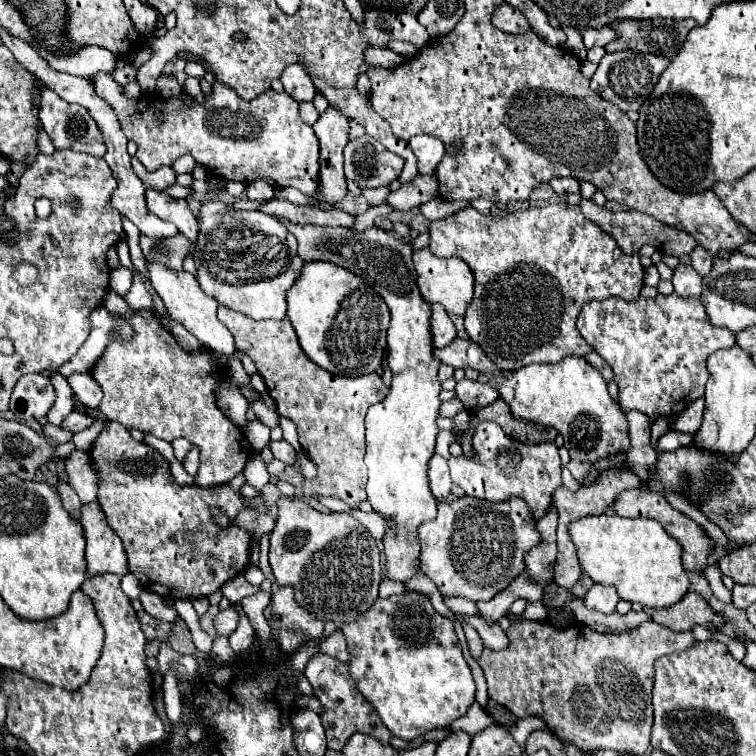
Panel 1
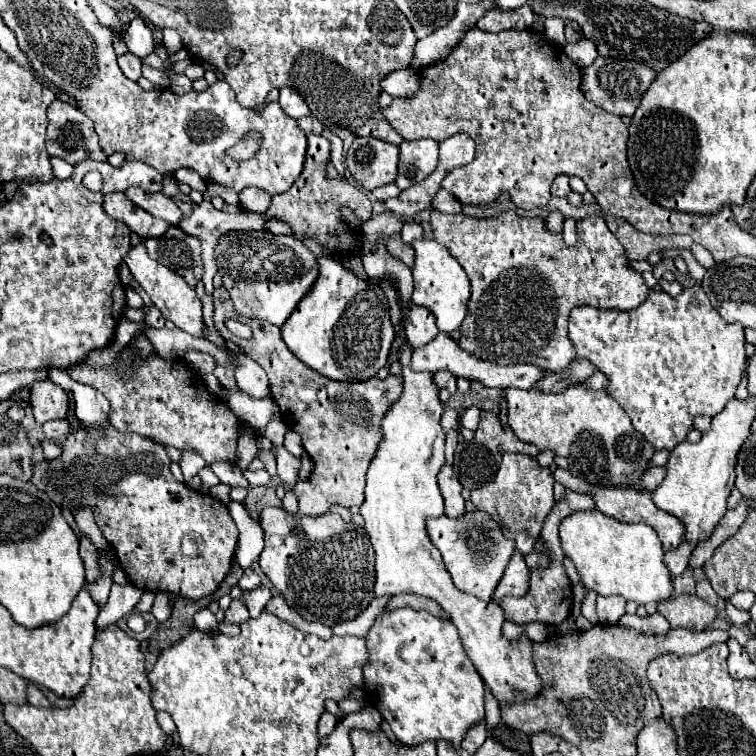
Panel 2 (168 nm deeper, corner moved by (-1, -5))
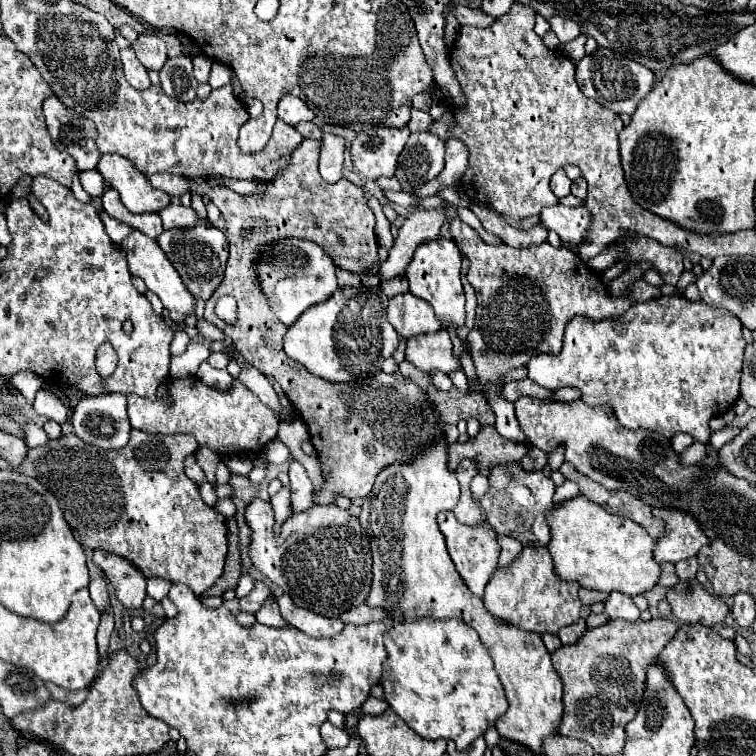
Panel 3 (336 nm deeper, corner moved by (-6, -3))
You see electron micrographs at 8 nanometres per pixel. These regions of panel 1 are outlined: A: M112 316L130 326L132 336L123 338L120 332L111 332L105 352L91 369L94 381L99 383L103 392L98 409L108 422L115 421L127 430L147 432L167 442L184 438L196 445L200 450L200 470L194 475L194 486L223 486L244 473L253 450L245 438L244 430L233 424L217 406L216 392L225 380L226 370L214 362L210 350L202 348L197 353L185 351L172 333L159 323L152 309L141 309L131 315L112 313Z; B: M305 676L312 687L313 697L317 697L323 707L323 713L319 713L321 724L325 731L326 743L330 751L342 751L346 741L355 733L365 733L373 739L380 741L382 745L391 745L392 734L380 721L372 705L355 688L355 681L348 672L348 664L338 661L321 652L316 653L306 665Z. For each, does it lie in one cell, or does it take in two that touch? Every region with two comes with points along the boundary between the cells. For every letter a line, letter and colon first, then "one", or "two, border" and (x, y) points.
A: one
B: one

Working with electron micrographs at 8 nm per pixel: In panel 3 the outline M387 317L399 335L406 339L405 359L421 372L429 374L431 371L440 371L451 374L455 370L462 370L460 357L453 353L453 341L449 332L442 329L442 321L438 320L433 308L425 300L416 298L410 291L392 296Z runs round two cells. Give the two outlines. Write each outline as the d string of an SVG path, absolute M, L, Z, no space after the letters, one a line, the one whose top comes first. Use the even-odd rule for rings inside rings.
M410 291L392 296L387 308L389 323L402 338L439 332L442 321L425 300L413 296Z
M444 329L431 334L413 336L406 339L405 359L413 363L421 372L429 374L440 371L451 374L462 370L460 357L453 353L453 341Z

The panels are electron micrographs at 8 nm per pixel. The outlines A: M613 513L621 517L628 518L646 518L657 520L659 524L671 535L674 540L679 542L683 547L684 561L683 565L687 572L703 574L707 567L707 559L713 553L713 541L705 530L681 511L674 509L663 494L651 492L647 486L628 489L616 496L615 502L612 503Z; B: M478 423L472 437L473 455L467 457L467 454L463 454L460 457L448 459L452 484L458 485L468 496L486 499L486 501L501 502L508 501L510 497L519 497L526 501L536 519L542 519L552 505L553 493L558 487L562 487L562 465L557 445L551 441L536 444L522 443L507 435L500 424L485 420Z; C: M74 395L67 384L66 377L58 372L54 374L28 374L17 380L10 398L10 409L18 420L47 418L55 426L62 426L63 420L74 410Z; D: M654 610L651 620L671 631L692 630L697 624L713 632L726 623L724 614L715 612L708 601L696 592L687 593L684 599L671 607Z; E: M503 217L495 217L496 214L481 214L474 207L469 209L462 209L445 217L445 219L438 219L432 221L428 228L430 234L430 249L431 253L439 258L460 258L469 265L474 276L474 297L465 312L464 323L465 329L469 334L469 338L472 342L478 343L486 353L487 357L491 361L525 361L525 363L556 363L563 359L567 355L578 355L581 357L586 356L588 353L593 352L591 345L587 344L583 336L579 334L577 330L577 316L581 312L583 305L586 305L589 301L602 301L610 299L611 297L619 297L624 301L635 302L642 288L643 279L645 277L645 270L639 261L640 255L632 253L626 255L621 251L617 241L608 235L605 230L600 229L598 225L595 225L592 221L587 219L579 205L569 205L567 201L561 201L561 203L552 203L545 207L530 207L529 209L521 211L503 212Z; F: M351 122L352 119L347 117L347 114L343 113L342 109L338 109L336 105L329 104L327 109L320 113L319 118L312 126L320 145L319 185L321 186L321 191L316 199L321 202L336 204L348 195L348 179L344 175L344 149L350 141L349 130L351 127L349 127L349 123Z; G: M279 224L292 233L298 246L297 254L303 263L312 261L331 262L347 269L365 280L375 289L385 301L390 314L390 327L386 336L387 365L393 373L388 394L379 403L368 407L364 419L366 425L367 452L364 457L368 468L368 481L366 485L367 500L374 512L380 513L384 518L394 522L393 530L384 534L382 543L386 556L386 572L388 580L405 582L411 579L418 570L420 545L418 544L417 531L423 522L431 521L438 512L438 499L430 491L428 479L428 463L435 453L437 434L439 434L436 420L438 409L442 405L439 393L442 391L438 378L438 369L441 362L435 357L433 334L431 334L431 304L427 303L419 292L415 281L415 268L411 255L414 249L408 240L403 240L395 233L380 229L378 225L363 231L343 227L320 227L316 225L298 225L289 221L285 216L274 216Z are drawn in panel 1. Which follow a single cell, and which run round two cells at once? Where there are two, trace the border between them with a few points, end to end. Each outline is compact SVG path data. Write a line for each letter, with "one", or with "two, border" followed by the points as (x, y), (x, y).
A: one
B: one
C: two, border (49, 375), (55, 390), (55, 398), (53, 404), (47, 410), (46, 416)
D: one
E: one
F: one
G: one

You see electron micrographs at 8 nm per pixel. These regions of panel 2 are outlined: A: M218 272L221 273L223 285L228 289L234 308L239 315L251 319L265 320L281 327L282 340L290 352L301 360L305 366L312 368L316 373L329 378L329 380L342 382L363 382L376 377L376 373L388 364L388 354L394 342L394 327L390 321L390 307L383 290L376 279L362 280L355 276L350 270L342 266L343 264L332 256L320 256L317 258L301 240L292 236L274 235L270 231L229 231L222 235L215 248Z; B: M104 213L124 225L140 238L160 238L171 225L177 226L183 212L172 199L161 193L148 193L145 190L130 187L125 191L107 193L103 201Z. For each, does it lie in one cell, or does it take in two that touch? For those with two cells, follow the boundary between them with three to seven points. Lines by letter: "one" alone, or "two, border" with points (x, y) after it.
A: two, border (319, 258), (319, 273), (314, 284), (281, 326)
B: two, border (125, 191), (124, 195), (129, 200), (155, 217), (160, 217), (171, 224)

